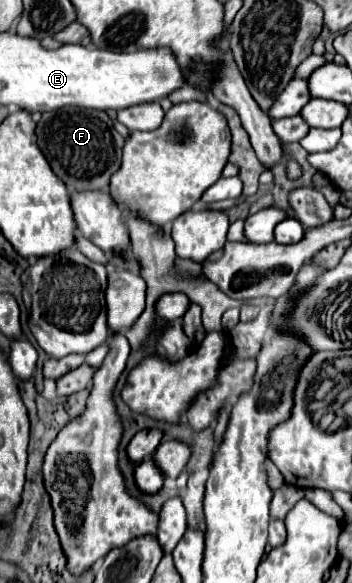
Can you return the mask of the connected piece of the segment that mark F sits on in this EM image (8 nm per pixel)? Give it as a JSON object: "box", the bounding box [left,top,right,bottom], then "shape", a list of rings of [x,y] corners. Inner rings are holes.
{"box":[36,108,124,190],"shape":[[[62,108],[46,112],[36,124],[36,136],[38,148],[68,190],[104,190],[110,184],[110,176],[120,168],[124,138],[116,132],[112,118],[102,110]]]}

